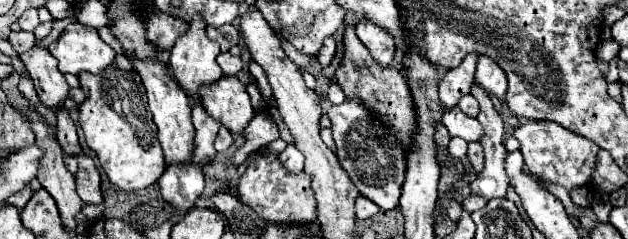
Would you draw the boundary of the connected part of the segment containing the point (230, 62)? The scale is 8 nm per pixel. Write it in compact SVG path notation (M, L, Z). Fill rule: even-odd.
M220 53L216 61L218 61L220 69L222 69L226 75L236 75L236 73L240 73L240 69L242 69L242 59L240 59L240 57L234 57L234 55L230 55L230 53Z

